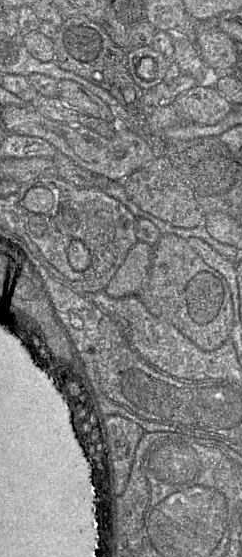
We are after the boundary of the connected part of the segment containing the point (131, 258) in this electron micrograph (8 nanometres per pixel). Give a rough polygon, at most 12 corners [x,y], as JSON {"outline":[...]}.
{"outline":[[137,241],[105,292],[137,295],[148,276],[153,246]]}

